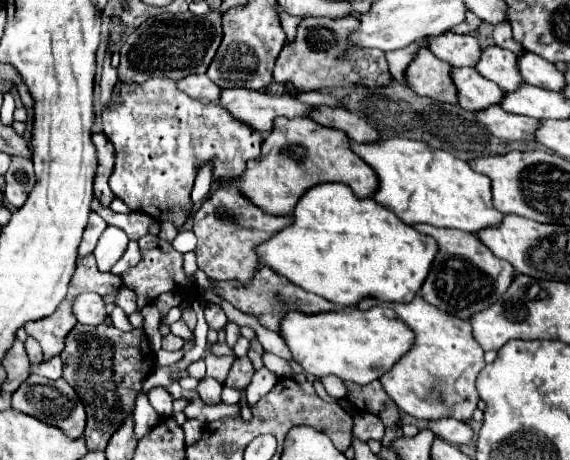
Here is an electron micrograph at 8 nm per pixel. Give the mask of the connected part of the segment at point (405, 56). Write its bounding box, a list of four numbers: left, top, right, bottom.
[387,39,427,84]

